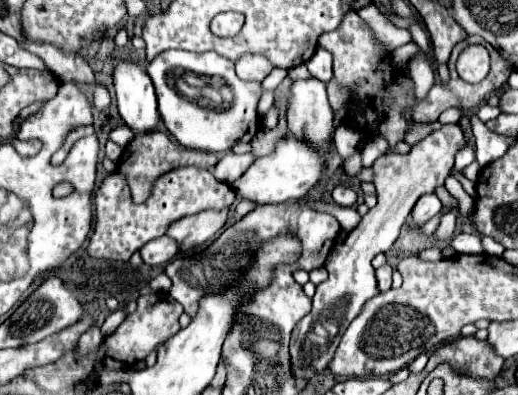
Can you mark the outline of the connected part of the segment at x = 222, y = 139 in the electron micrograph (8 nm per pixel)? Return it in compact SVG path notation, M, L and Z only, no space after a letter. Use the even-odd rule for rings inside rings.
M178 49L164 51L146 67L146 73L150 75L150 79L154 83L156 97L158 97L158 111L162 115L166 129L186 149L200 149L200 151L212 151L212 153L228 151L228 149L232 149L234 143L238 143L248 133L250 123L254 123L254 125L258 123L256 105L260 99L260 83L240 81L238 75L234 73L234 63L214 51L206 51L206 53L190 53L190 51L178 51ZM176 71L192 71L199 75L222 77L226 85L232 89L232 105L228 109L214 111L214 109L204 109L196 103L188 103L188 99L184 95L180 95L174 87Z

